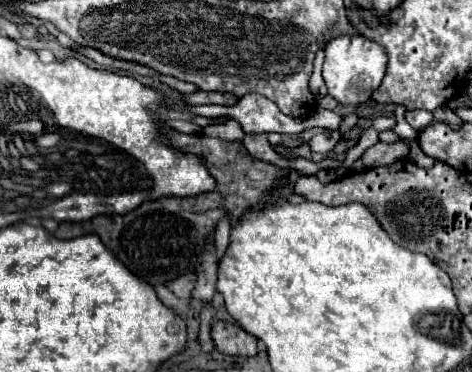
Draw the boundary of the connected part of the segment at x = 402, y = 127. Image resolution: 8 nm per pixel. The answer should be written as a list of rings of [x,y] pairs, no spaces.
[[[396,105],[395,109],[395,118],[396,118],[396,125],[395,133],[399,135],[399,139],[403,139],[403,141],[407,141],[407,145],[411,145],[415,139],[417,139],[417,131],[405,121],[404,113],[406,109],[402,105]]]

